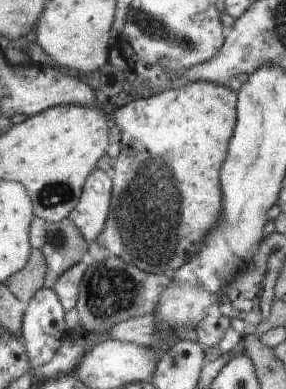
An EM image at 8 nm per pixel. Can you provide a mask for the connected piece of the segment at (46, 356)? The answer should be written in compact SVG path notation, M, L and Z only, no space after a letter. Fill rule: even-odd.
M45 287L39 289L25 307L18 336L27 351L31 370L37 370L39 366L49 364L61 346L61 339L67 332L65 312L55 291Z

